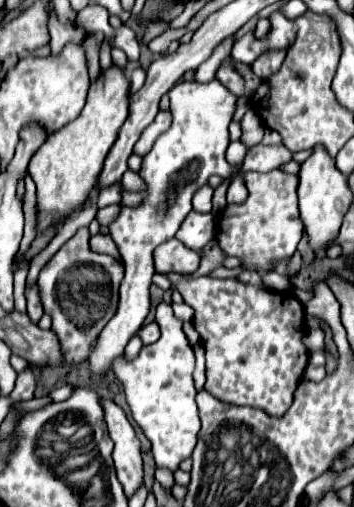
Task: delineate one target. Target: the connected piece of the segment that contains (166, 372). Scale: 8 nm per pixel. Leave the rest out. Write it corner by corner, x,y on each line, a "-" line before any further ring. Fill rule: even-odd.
161,302
157,306
155,322
161,328
161,338
149,346
143,346
133,362
127,362
121,356
113,364
113,372
123,384
133,420
143,428
145,436
153,444
157,466
175,472
179,470
179,464
193,454
201,428
193,386
195,356
189,340
181,330
183,322
173,316
173,310
167,302

